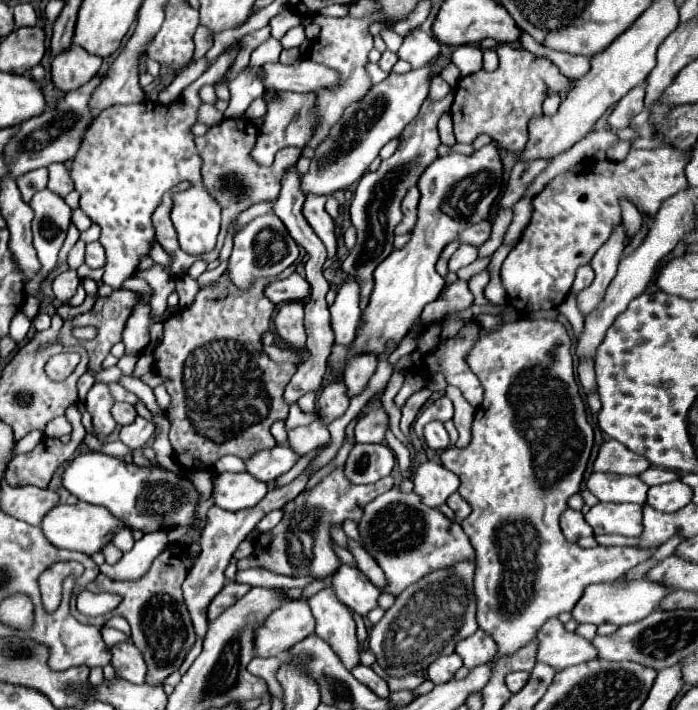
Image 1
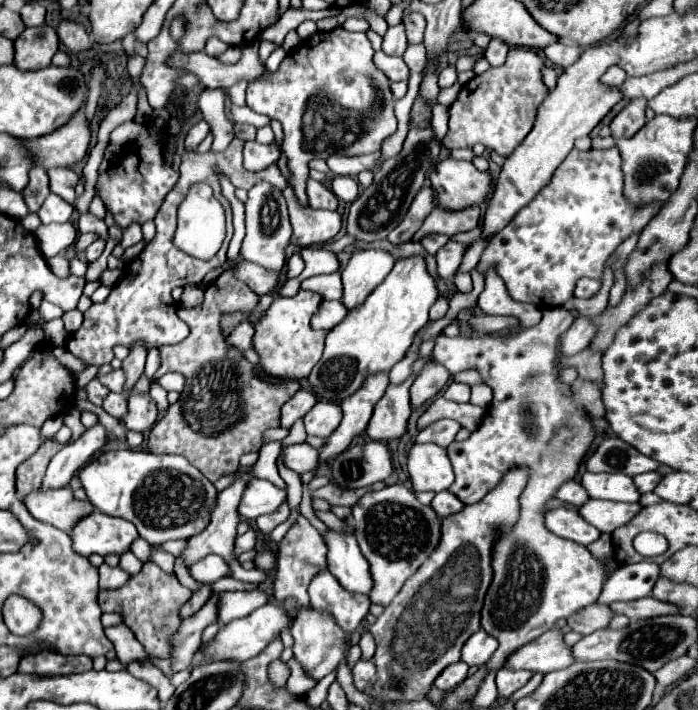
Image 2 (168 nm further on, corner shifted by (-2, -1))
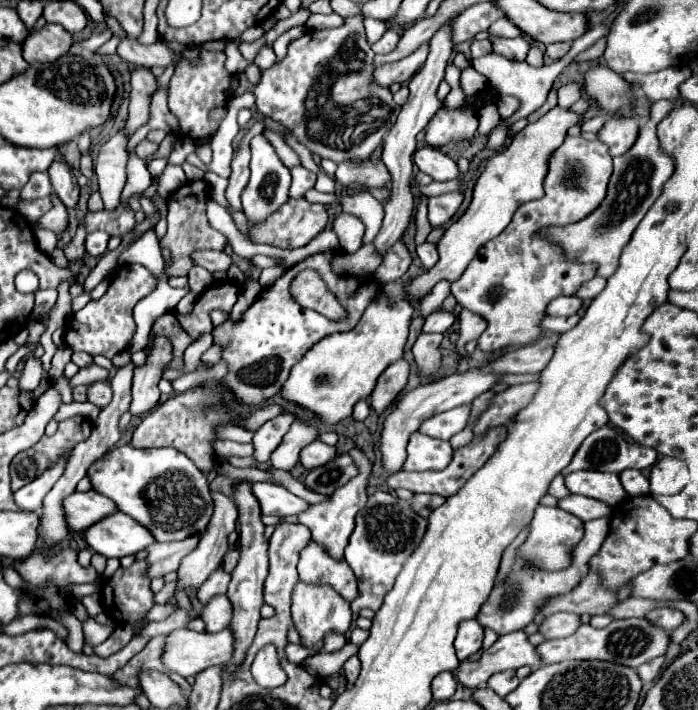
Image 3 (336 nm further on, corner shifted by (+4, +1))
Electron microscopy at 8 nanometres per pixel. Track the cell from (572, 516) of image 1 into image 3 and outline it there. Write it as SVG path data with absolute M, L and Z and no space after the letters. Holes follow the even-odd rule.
M538 505L534 519L530 523L530 535L526 539L526 543L520 547L520 557L524 557L526 561L532 561L536 565L540 565L542 569L564 569L564 565L570 565L570 549L582 539L584 535L584 523L562 511L560 507L544 507Z

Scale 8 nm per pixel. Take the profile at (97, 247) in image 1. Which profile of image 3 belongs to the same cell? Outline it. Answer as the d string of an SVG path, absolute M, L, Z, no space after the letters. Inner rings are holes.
M96 231L96 233L90 233L86 237L86 253L92 255L92 257L100 257L106 253L106 243L108 243L108 235L102 233L102 231Z

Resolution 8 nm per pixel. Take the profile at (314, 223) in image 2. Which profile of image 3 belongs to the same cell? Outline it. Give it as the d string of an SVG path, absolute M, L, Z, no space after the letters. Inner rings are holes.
M286 201L266 223L254 225L250 235L254 243L272 243L282 249L308 245L328 227L328 211L320 203Z

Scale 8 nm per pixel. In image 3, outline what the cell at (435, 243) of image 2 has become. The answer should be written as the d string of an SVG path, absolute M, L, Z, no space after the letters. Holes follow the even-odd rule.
M416 219L415 243L424 243L430 231L432 231L432 227L430 227L430 223L426 219Z

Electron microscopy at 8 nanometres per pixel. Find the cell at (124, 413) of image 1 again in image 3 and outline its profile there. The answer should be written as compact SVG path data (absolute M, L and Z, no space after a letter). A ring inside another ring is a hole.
M94 383L88 387L88 401L104 409L112 401L112 391L108 383Z

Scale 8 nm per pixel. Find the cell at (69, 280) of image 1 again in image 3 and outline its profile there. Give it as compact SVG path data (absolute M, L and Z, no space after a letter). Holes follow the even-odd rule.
M34 229L34 235L36 235L36 241L38 241L38 247L42 253L50 255L54 249L56 249L56 235L48 229Z

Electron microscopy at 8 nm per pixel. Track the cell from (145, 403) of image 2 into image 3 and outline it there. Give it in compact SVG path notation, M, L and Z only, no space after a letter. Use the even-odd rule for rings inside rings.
M158 337L154 341L152 353L146 359L146 365L134 369L132 403L130 403L130 413L132 415L142 415L158 403L158 399L160 399L158 381L160 381L164 363L168 363L170 359L172 359L170 341L164 339L164 337Z

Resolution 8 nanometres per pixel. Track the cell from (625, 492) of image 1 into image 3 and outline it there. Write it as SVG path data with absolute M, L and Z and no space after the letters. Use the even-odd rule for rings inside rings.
M574 471L564 477L566 487L570 493L592 497L604 501L612 507L622 503L628 493L624 491L620 477L616 473L602 473L602 471Z

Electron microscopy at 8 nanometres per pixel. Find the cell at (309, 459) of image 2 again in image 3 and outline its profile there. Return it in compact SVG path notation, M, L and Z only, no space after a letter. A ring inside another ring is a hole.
M316 439L310 445L306 445L306 449L300 451L300 465L310 471L310 469L316 469L316 467L328 463L334 455L336 455L336 447L330 447Z

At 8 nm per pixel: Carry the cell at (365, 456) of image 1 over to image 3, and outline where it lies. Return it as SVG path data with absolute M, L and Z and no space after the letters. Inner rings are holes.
M340 453L330 463L312 469L308 473L304 485L310 491L322 493L322 495L332 495L338 487L346 485L352 477L356 477L356 473L360 473L360 471L356 469L356 463L352 461L350 453Z

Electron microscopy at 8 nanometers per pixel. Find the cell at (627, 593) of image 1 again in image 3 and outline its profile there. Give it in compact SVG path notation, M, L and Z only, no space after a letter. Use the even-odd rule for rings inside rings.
M554 613L540 625L540 633L546 635L548 639L560 639L576 633L580 625L582 619L576 613Z

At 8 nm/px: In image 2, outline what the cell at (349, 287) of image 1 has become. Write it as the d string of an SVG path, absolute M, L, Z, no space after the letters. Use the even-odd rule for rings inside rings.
M358 249L352 253L348 265L342 269L344 297L342 303L348 309L358 307L366 299L368 291L386 279L396 259L384 249Z

